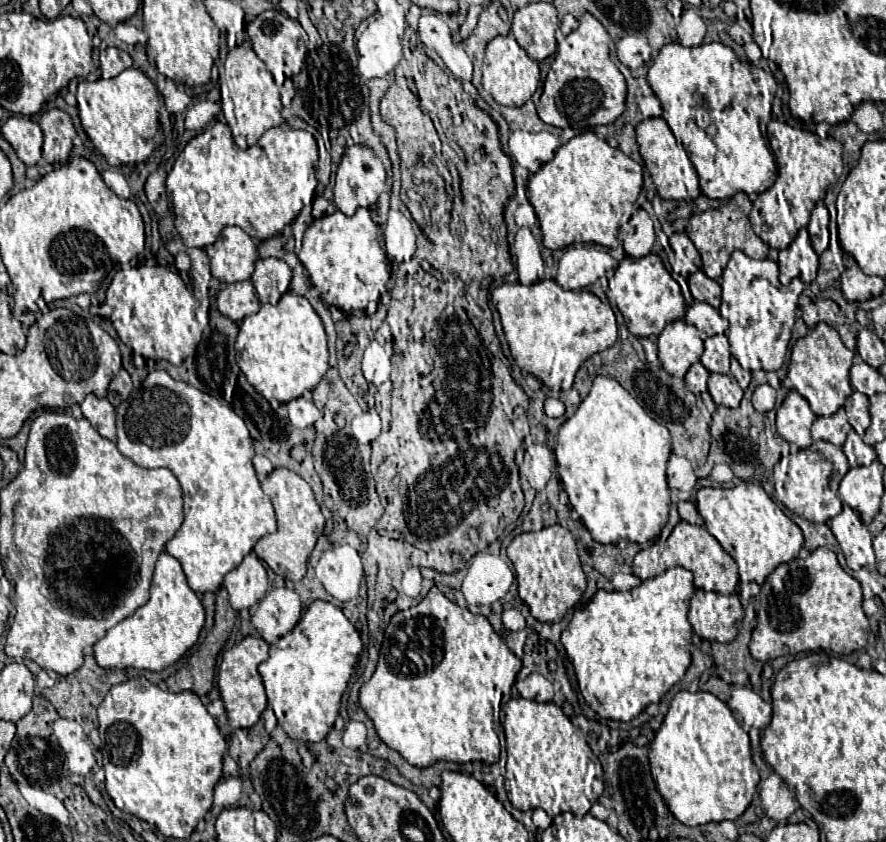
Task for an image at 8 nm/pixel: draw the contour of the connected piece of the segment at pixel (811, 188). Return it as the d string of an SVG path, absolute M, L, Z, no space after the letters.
M768 123L768 139L770 147L778 165L778 179L776 183L758 195L754 207L750 211L750 223L754 233L772 249L786 249L800 227L806 227L810 221L810 213L820 201L820 193L824 197L828 188L837 182L838 175L842 173L842 143L828 137L820 139L816 133L802 131L780 123Z

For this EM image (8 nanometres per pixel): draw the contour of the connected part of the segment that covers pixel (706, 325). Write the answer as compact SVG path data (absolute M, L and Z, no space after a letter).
M694 303L688 309L684 321L688 325L694 325L704 339L718 335L718 333L724 333L728 329L728 321L720 315L718 309L714 309L708 303Z

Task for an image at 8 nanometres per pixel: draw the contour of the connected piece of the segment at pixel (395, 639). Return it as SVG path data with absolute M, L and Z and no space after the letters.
M432 587L428 591L428 595L416 605L416 607L410 607L406 613L398 611L388 627L386 627L386 633L384 633L384 641L382 641L382 649L380 649L380 659L378 659L378 665L376 665L376 671L374 675L370 677L370 681L366 681L360 689L360 707L366 711L366 715L372 719L374 727L376 727L376 733L378 737L390 747L390 749L396 749L410 765L414 767L430 767L438 761L454 761L454 763L468 763L468 761L482 761L482 763L496 763L498 757L500 757L500 741L498 741L498 732L501 728L499 714L503 705L508 702L511 696L511 688L515 684L518 671L522 668L522 661L518 659L508 647L506 643L496 635L496 631L492 629L492 625L488 623L486 617L482 615L474 615L470 613L468 609L462 609L458 607L454 601L446 599L444 593L438 589L438 587Z

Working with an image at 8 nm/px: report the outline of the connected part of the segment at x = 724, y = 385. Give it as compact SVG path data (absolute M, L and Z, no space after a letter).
M710 373L708 391L710 391L716 405L724 405L724 407L738 407L740 405L742 389L730 375Z

